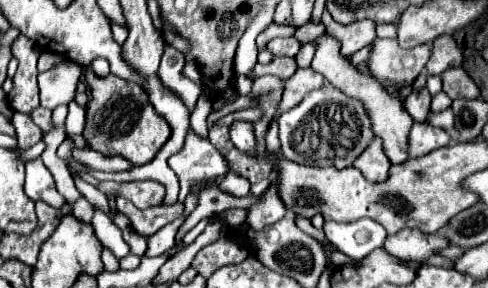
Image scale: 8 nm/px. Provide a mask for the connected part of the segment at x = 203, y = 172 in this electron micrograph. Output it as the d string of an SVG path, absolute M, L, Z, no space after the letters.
M192 130L186 134L182 150L168 158L168 166L180 178L178 201L181 203L188 196L188 180L212 180L230 172L226 158L210 144L210 140Z

